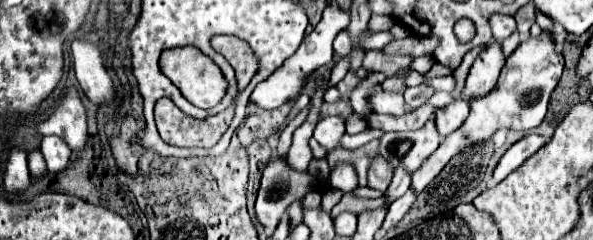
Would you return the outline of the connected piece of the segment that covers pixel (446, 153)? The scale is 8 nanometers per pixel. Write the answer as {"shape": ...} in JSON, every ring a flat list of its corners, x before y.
{"shape":[[541,31,539,37,529,37,527,41,523,41,509,55,505,67,501,69,499,83,493,89,493,93,489,93,477,101,471,101,471,113,469,113,467,121,461,125,461,129,457,129,455,133,445,137,443,143,439,145,439,149,417,169,417,173,413,173,411,187,417,193,425,191,425,187,441,173,441,169,451,161,453,155,461,153,465,147,475,147,475,145,489,141,493,137,493,133,497,133,499,129,529,131,529,129,539,127,541,121,545,119,549,97,561,79,563,65,565,65,563,55,555,51,555,41,553,41,551,31]]}

